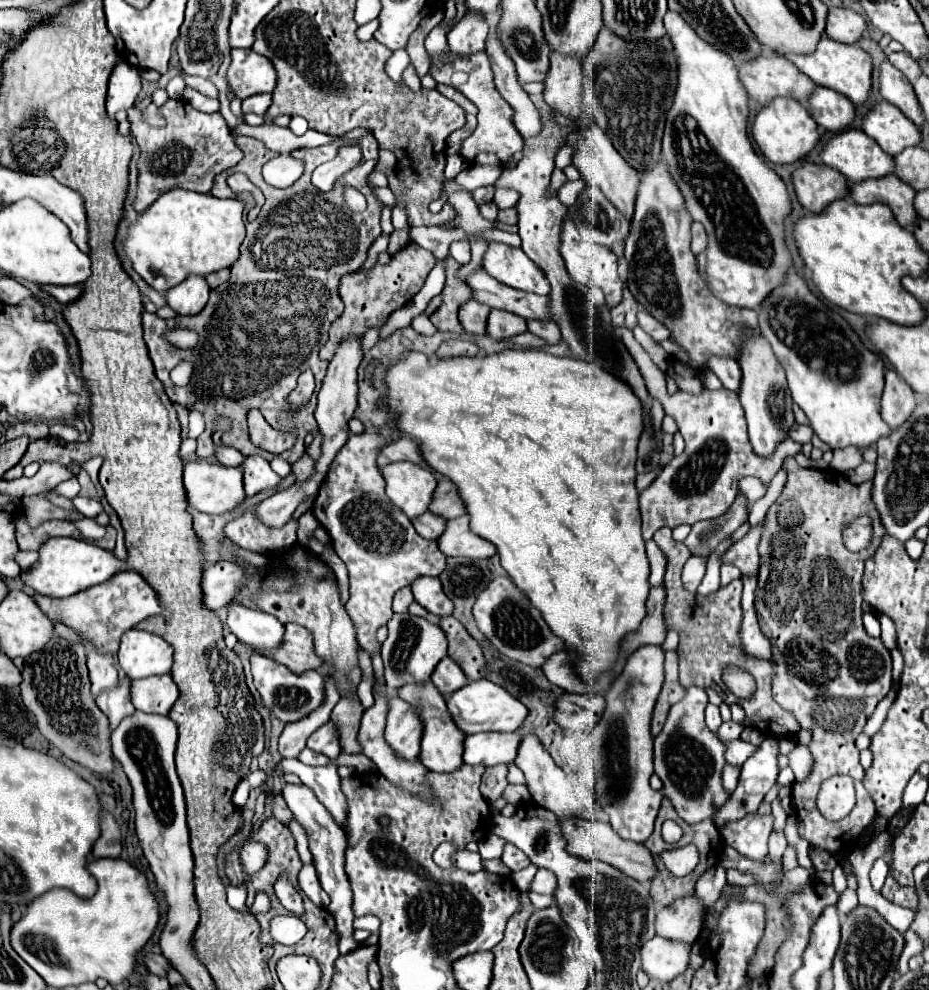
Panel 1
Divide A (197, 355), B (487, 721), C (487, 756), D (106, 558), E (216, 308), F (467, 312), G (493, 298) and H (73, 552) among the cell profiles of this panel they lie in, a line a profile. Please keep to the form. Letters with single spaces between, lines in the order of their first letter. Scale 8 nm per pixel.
A E
B
C
D H
F
G

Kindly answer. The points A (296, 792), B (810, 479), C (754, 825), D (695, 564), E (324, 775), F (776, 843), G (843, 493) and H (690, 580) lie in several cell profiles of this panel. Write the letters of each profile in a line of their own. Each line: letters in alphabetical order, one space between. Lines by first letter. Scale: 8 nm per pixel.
A
B G
C
D H
E
F

